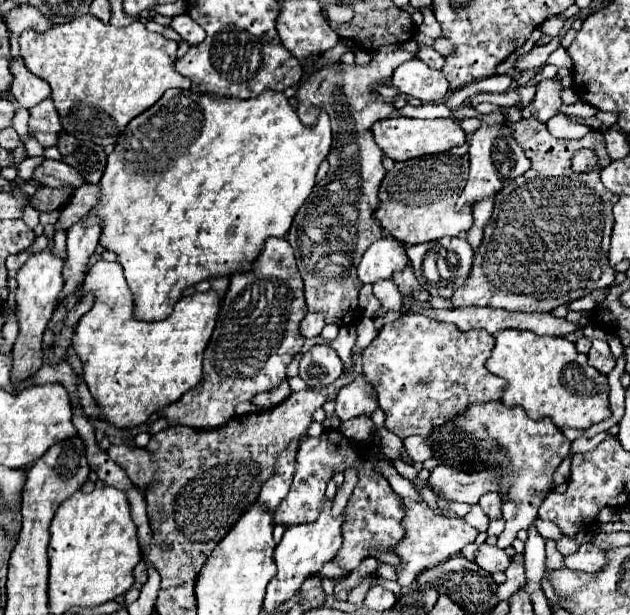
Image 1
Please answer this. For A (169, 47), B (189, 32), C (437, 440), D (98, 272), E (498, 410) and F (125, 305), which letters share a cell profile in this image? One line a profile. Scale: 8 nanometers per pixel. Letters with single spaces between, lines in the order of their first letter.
A
B
C E
D F

